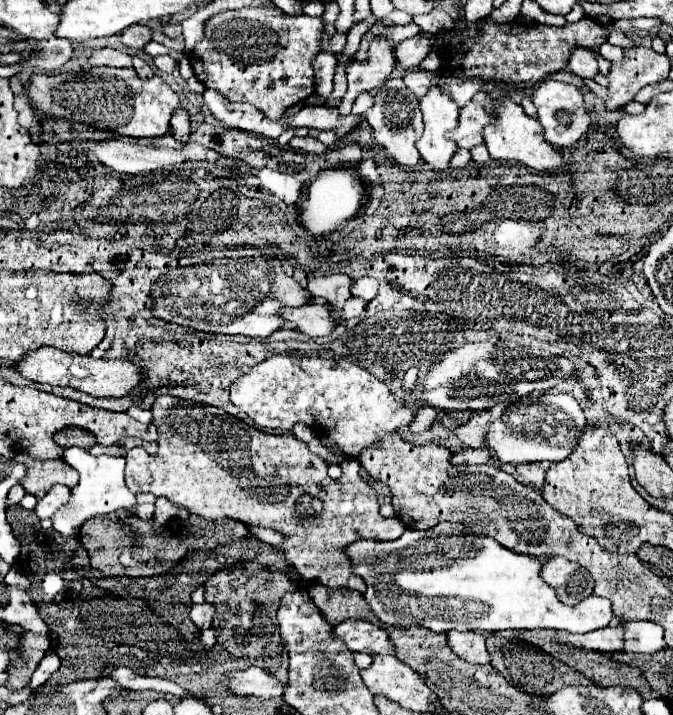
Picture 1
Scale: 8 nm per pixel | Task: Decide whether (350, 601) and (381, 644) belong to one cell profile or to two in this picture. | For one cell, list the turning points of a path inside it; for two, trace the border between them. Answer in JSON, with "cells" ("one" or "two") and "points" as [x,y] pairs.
{"cells":"two","points":[[333,627],[349,619],[367,620],[381,626]]}

